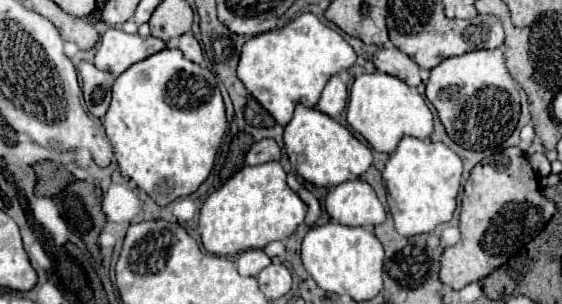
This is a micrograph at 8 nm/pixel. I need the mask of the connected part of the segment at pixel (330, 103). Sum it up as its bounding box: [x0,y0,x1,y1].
[316,76,348,118]

